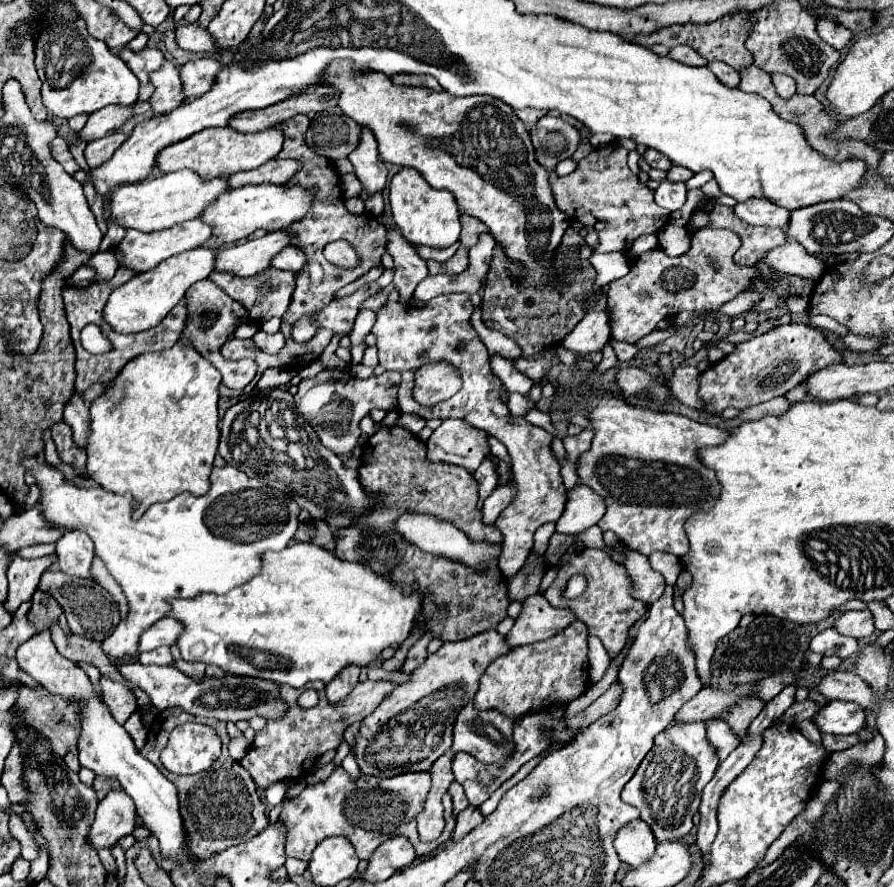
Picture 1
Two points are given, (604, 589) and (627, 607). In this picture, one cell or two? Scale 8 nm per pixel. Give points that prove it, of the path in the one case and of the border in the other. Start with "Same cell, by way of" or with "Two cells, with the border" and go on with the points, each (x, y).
Same cell, by way of (616, 588)

